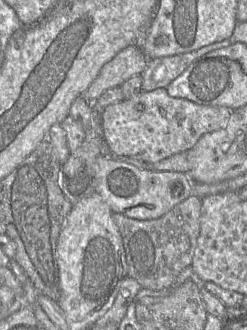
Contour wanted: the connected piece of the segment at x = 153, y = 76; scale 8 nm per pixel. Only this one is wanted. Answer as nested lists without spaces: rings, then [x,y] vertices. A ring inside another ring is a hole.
[[[225,39],[192,52],[148,60],[141,74],[143,78],[142,91],[149,92],[158,88],[166,88],[194,61],[214,50],[227,47],[230,43],[229,39]]]

